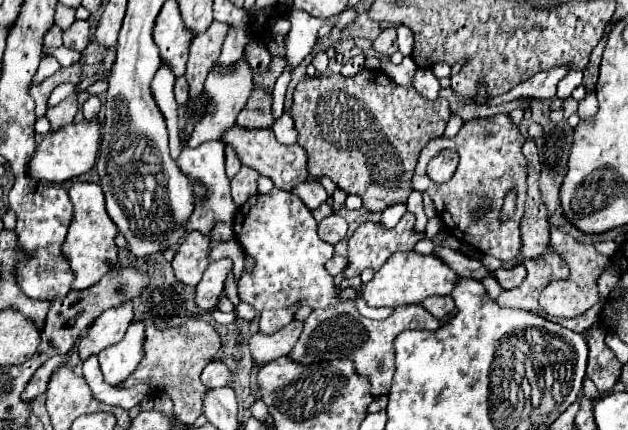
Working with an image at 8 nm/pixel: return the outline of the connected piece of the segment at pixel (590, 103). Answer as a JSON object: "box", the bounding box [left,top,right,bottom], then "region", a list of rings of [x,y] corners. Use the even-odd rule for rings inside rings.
{"box":[578,92,598,120],"region":[[[587,92],[586,97],[579,102],[578,115],[580,119],[590,120],[598,110],[598,102],[594,92]]]}

